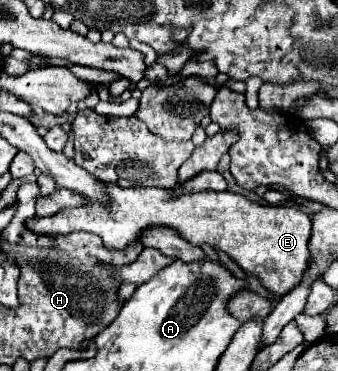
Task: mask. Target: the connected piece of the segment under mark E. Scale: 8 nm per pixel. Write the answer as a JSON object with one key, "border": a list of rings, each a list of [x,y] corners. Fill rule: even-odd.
{"border":[[[105,184],[111,196],[109,206],[87,206],[75,210],[63,210],[51,218],[31,220],[27,226],[35,234],[71,234],[71,232],[93,232],[101,236],[103,244],[111,250],[121,250],[123,246],[137,240],[139,230],[155,224],[175,226],[193,244],[219,246],[227,252],[247,276],[261,280],[271,292],[285,296],[289,290],[301,284],[303,274],[309,268],[311,252],[311,218],[299,206],[269,206],[247,200],[233,192],[187,192],[183,196],[173,196],[171,190],[163,188],[119,188],[115,184]]]}

